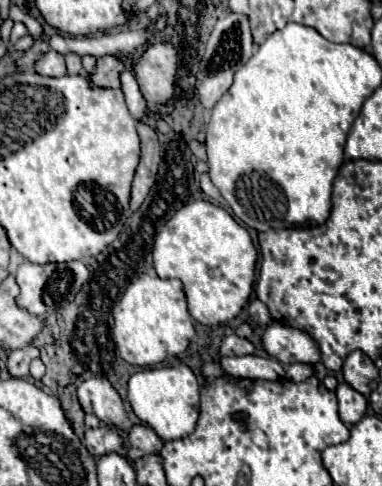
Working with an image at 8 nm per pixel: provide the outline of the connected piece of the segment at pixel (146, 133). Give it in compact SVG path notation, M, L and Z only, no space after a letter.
M142 120L136 124L136 128L138 128L140 142L142 142L142 156L140 156L140 164L138 164L134 182L132 182L132 198L130 198L132 210L136 210L148 196L150 188L156 182L158 164L160 164L160 142L158 142L156 130L144 124Z

